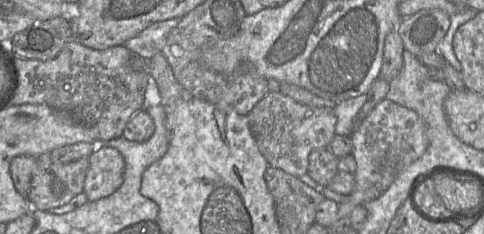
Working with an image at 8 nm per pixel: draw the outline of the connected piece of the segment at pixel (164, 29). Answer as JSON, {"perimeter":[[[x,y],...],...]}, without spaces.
{"perimeter":[[[172,18],[154,23],[137,36],[128,40],[124,45],[127,46],[132,53],[137,53],[145,59],[151,59],[163,50],[169,34],[179,22],[180,18]]]}

